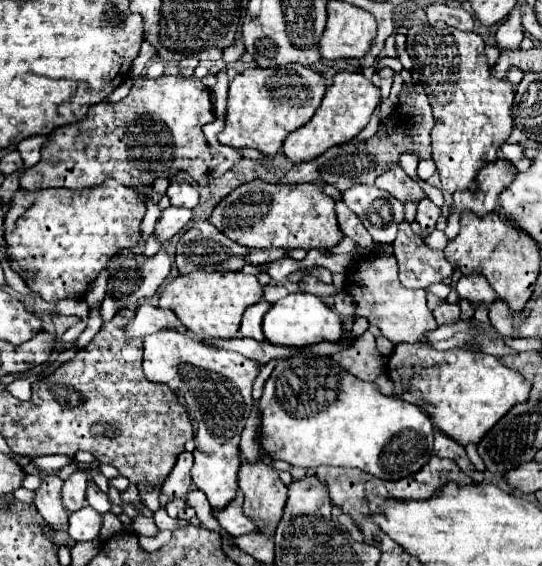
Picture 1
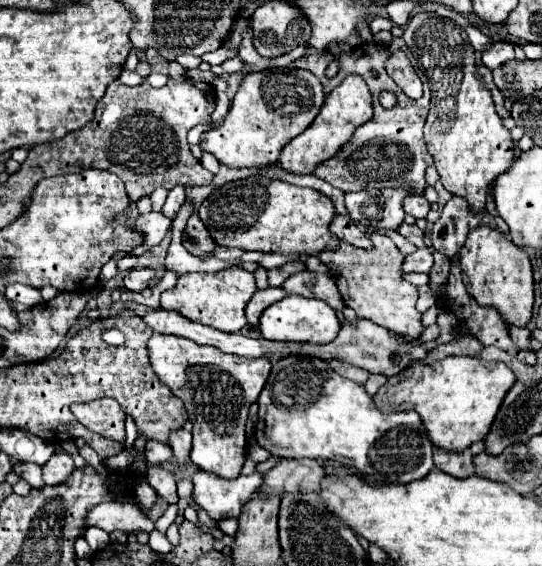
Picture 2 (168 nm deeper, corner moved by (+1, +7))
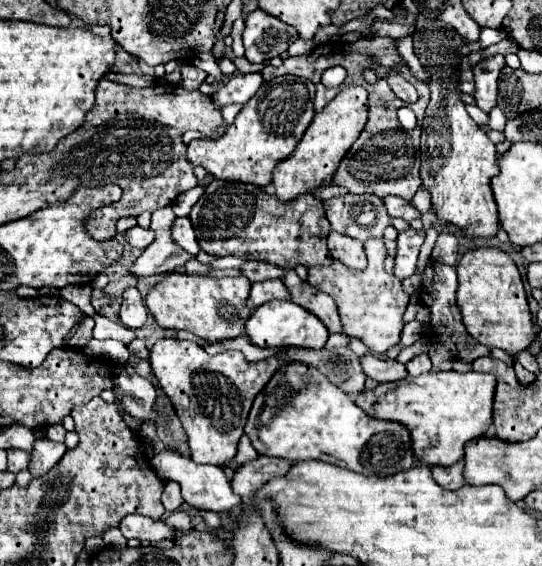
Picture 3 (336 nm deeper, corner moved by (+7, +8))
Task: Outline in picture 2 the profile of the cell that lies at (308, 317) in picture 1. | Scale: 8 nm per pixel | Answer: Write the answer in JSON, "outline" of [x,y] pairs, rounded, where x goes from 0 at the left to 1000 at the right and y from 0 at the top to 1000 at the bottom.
{"outline":[[[531,521],[520,532],[498,539],[483,560],[480,560],[480,588],[487,599],[498,602],[572,602],[572,606],[609,606],[627,585],[620,549],[605,542],[598,532],[583,528],[561,528],[561,525],[542,525]]]}

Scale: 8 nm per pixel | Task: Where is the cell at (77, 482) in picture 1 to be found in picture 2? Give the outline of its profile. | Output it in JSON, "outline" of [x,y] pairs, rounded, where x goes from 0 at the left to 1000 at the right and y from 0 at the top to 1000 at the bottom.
{"outline":[[[100,800],[85,822],[77,822],[77,846],[85,857],[118,853],[137,832],[137,814],[125,800]]]}

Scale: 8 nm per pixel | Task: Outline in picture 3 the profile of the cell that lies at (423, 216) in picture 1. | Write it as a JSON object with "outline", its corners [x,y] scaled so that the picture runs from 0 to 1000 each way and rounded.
{"outline":[[[712,346],[708,350],[708,360],[712,360],[712,371],[720,382],[738,382],[745,389],[764,389],[764,385],[779,385],[775,371],[764,367],[756,357],[749,357],[745,350],[734,350],[734,346]]]}

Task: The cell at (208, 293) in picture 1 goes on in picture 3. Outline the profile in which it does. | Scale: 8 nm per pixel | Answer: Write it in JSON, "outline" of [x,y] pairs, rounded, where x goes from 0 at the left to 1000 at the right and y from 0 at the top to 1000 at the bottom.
{"outline":[[[306,484],[269,523],[269,541],[299,580],[347,583],[376,601],[406,604],[443,594],[461,558],[454,527],[461,519],[461,495],[454,488],[395,491],[395,488],[347,488]]]}

